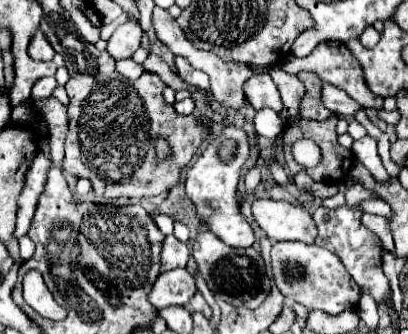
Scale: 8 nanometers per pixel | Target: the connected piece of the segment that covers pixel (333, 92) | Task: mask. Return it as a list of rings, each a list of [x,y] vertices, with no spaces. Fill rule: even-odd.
[[[323,83],[323,105],[337,115],[355,115],[357,111],[363,111],[363,105],[359,105],[341,89],[327,83]]]

